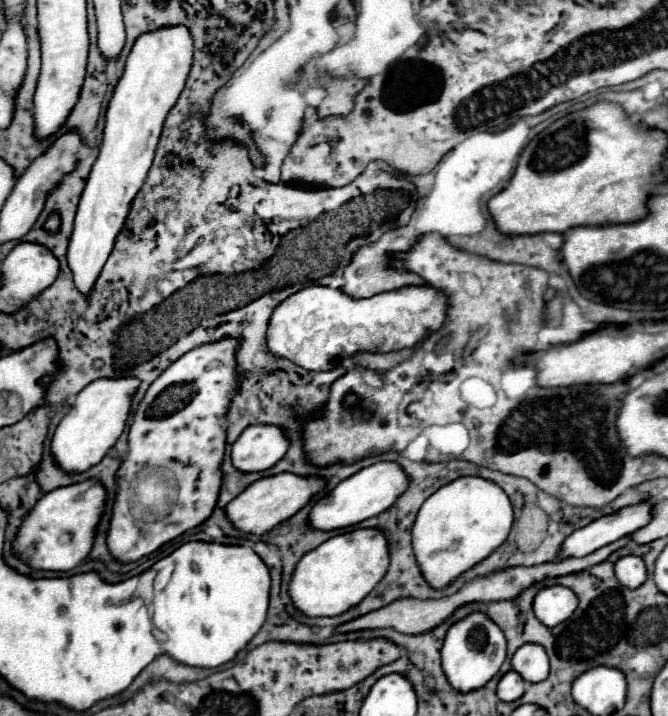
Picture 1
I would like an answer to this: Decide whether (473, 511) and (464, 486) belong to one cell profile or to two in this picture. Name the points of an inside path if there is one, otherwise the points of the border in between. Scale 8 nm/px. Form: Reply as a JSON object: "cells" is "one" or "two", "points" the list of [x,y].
{"cells":"one","points":[[467,499]]}

